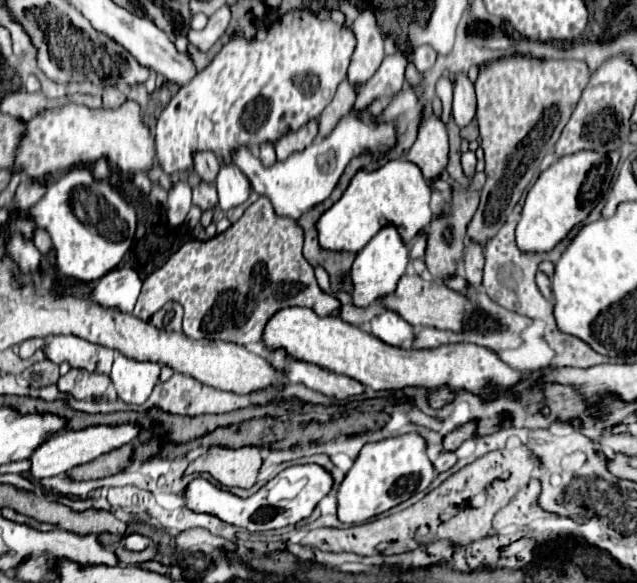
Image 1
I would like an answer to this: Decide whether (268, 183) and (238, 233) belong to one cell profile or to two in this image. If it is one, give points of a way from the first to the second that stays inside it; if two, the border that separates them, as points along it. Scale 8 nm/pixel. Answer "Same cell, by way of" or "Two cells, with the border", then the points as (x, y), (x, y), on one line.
Two cells, with the border (260, 196), (266, 196), (266, 199), (269, 199), (270, 203), (273, 203), (274, 211), (277, 212), (279, 216), (286, 216), (287, 218), (296, 220)

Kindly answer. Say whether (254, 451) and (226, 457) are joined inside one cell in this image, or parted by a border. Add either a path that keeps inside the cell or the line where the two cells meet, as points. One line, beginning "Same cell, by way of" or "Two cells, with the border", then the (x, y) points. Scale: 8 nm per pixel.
Same cell, by way of (238, 461)

